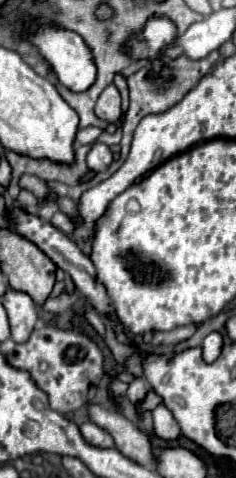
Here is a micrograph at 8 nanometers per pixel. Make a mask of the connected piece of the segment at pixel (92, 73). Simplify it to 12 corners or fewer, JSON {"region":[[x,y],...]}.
{"region":[[64,28],[30,40],[60,84],[88,90],[96,66],[84,40]]}

